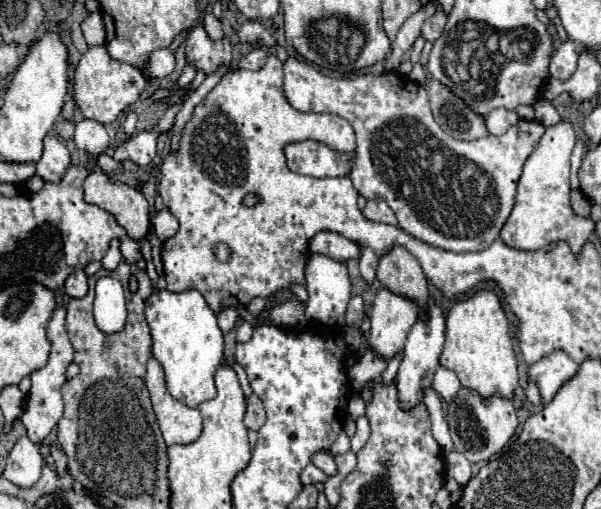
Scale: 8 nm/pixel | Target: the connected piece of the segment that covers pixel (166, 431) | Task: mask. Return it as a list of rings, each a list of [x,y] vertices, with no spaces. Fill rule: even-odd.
[[[154,356],[148,360],[148,368],[146,368],[146,388],[150,392],[152,406],[160,422],[160,430],[166,444],[172,446],[172,444],[194,442],[202,432],[200,410],[190,408],[168,394],[164,370]]]

